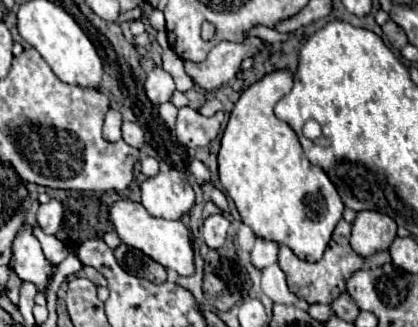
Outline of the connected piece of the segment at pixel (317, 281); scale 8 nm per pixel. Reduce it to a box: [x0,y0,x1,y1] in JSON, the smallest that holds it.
[278,219,364,305]

